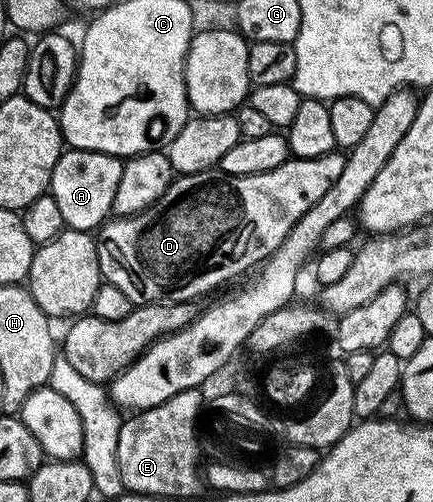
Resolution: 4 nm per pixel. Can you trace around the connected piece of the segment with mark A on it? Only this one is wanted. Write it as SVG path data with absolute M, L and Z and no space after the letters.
M82 148L62 151L59 162L55 162L55 170L51 174L48 195L53 196L59 205L66 229L92 233L110 219L115 202L115 190L119 190L124 169L120 156Z

